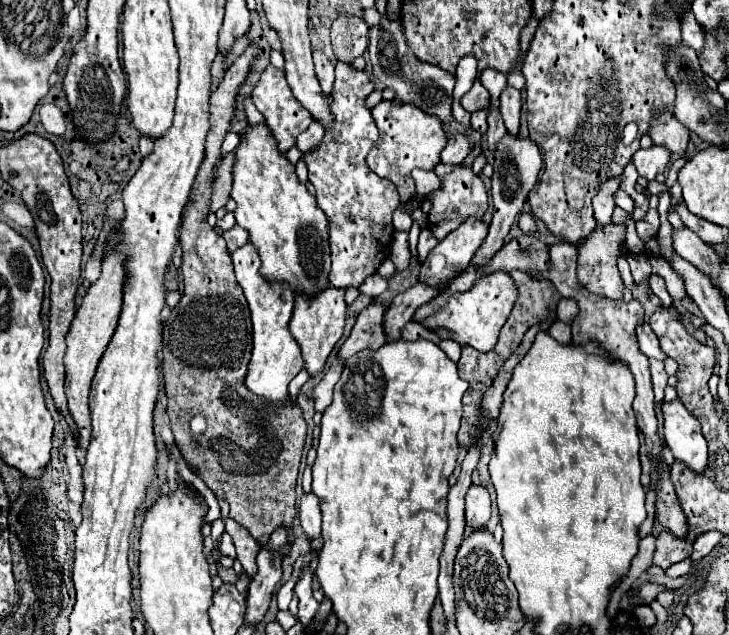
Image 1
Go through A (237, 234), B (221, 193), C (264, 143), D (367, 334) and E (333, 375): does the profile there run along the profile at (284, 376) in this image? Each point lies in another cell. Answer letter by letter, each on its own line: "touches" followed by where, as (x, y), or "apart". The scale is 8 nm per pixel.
A: touches (239, 247)
B: apart
C: touches (261, 274)
D: apart
E: apart

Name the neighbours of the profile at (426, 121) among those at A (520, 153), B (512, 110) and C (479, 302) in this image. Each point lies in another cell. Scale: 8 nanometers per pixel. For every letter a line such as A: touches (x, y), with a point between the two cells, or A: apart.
A: apart
B: apart
C: apart

